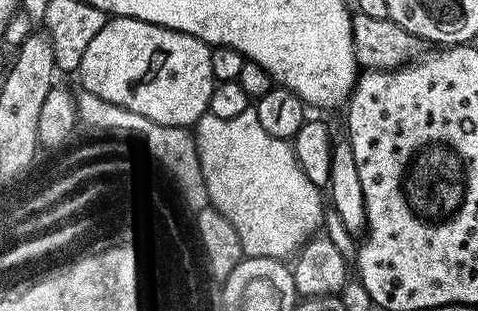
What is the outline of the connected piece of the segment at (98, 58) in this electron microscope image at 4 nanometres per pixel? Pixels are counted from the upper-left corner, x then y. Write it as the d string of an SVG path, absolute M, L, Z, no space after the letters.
M112 16L105 21L102 32L98 32L98 36L94 36L94 40L90 40L86 47L78 71L79 85L94 92L94 96L102 96L102 100L110 104L118 104L122 108L130 108L130 112L138 112L138 116L146 116L146 120L154 120L167 126L192 128L203 114L208 113L210 92L214 92L217 84L214 68L210 68L211 55L211 46L186 32L150 24L137 18Z

